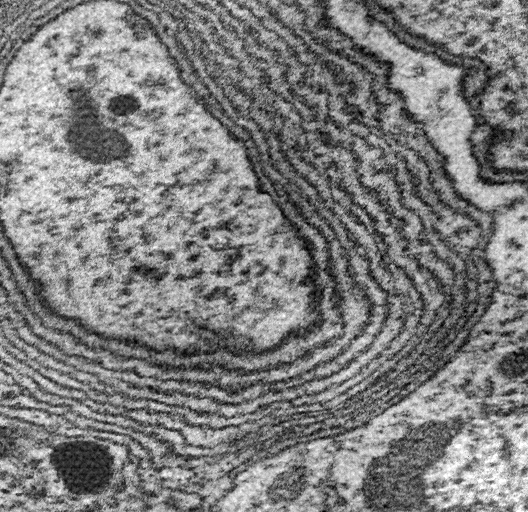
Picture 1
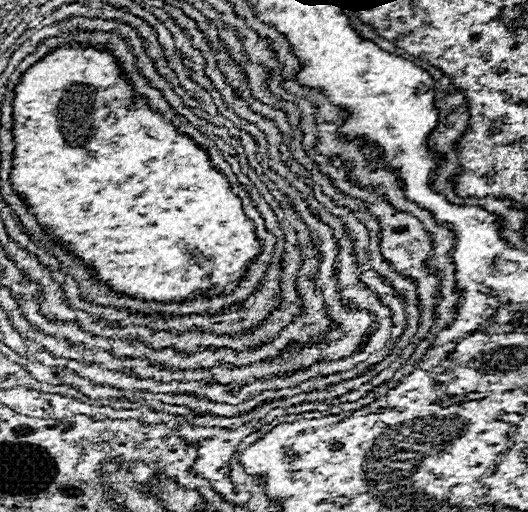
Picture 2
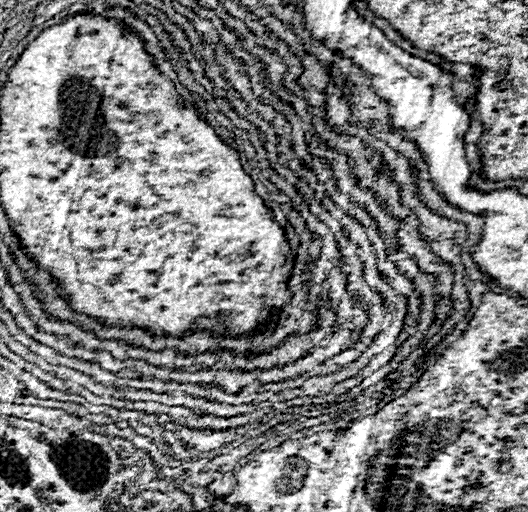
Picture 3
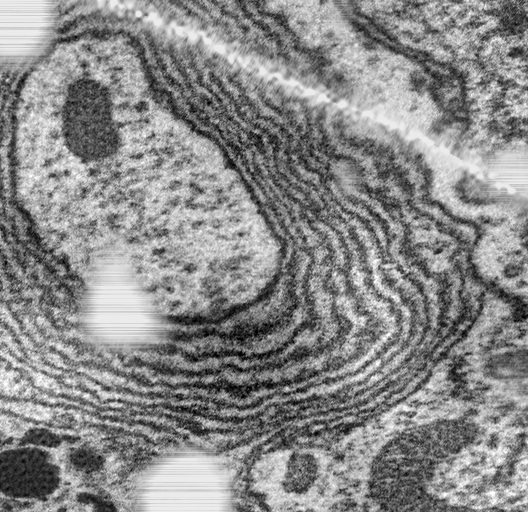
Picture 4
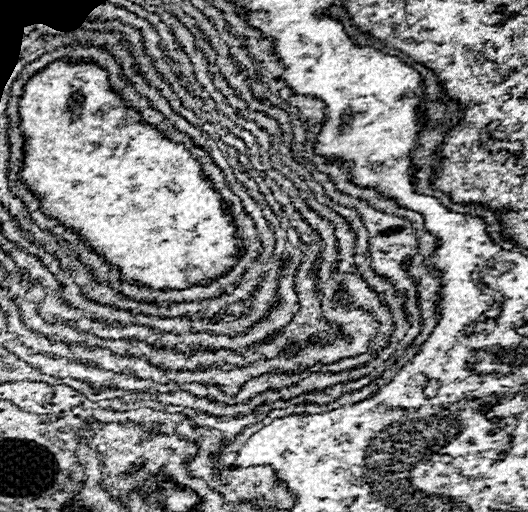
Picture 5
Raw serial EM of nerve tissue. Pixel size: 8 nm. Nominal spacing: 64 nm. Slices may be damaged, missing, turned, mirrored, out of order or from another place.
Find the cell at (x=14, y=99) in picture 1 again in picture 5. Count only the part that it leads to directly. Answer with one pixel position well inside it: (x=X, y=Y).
(x=142, y=202)

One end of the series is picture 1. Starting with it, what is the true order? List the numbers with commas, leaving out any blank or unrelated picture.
1, 3, 4, 2, 5

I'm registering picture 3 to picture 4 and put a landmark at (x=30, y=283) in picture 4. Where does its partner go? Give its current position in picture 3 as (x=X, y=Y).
(x=22, y=279)

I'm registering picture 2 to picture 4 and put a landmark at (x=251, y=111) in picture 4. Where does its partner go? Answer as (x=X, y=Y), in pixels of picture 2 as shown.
(x=242, y=107)

